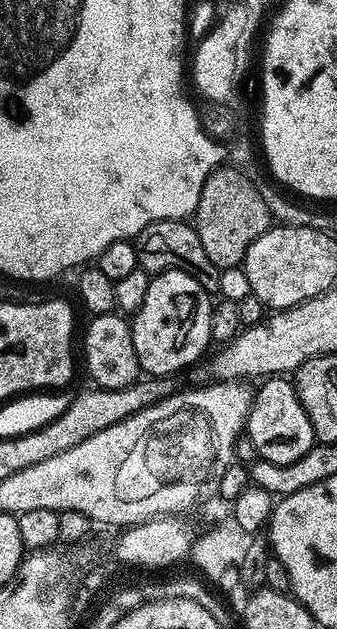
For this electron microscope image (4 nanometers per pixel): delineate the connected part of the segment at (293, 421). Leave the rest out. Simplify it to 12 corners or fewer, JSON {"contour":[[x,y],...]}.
{"contour":[[289,377],[252,394],[245,433],[258,458],[292,464],[316,445]]}

